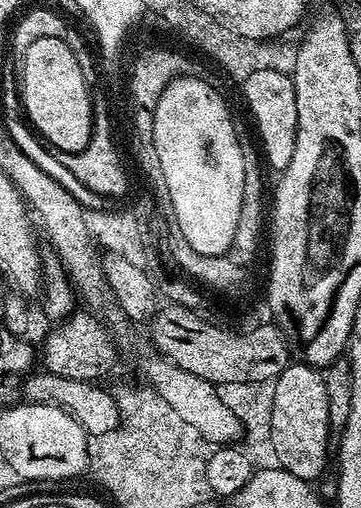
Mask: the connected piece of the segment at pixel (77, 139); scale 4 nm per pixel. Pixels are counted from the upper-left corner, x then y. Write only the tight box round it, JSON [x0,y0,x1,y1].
[21,39,91,152]

